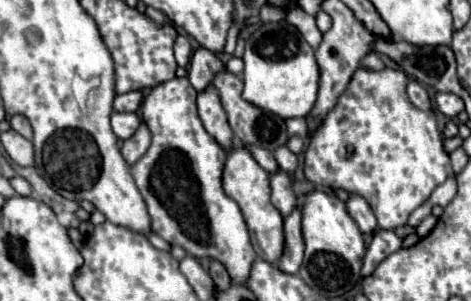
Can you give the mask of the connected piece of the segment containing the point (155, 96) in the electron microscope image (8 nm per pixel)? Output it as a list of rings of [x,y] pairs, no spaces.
[[[174,77],[156,85],[142,101],[142,119],[152,133],[152,145],[146,155],[130,167],[130,171],[148,205],[148,213],[152,217],[152,231],[156,231],[170,245],[182,247],[192,257],[200,259],[200,255],[208,255],[220,261],[228,269],[232,281],[244,285],[256,253],[250,245],[250,235],[246,233],[242,211],[238,209],[238,205],[234,205],[234,201],[230,201],[230,197],[226,197],[226,193],[222,193],[220,177],[222,165],[226,161],[226,151],[204,129],[196,111],[196,89],[190,85],[188,77]]]

